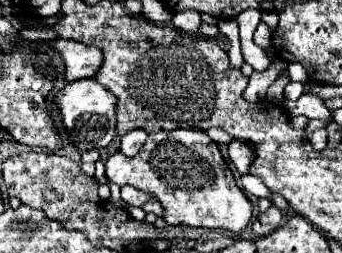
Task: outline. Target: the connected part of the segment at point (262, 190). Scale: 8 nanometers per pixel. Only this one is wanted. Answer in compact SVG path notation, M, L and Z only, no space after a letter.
M246 174L239 179L242 188L249 194L257 197L268 197L271 199L272 193L265 184L256 176Z

